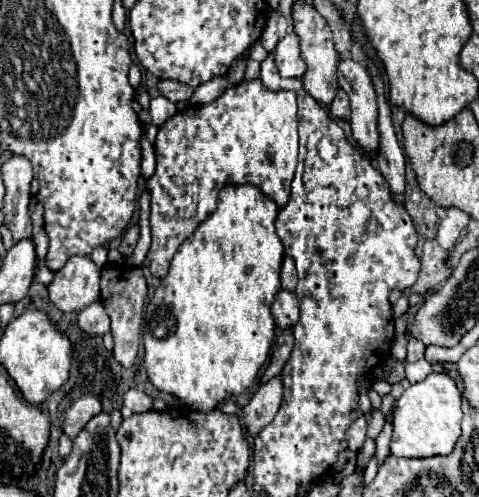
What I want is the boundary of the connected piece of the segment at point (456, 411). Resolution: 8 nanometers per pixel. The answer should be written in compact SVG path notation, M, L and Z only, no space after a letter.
M441 372L429 374L423 382L411 384L397 400L393 418L391 454L405 458L427 458L435 454L449 454L461 436L461 392L455 382Z

